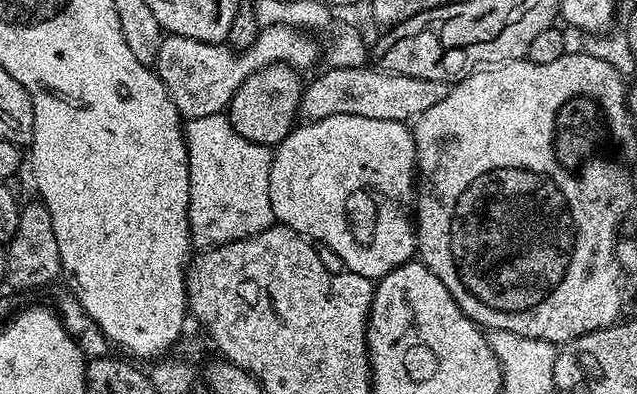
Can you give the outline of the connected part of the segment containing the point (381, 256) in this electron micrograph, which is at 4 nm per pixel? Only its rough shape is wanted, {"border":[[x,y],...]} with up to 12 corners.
{"border":[[331,115],[274,146],[275,221],[378,279],[417,253],[415,138]]}

